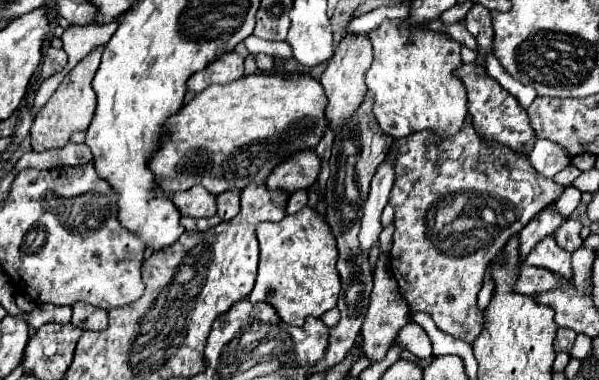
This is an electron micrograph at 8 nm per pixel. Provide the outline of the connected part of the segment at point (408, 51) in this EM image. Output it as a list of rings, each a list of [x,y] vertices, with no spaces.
[[[387,20],[377,30],[369,32],[373,42],[373,64],[365,74],[367,90],[373,92],[375,104],[373,114],[385,136],[401,138],[419,130],[431,130],[437,138],[455,136],[467,116],[467,94],[461,86],[461,80],[453,74],[457,66],[461,66],[461,44],[449,36],[435,34],[433,30],[409,30],[401,20]]]

